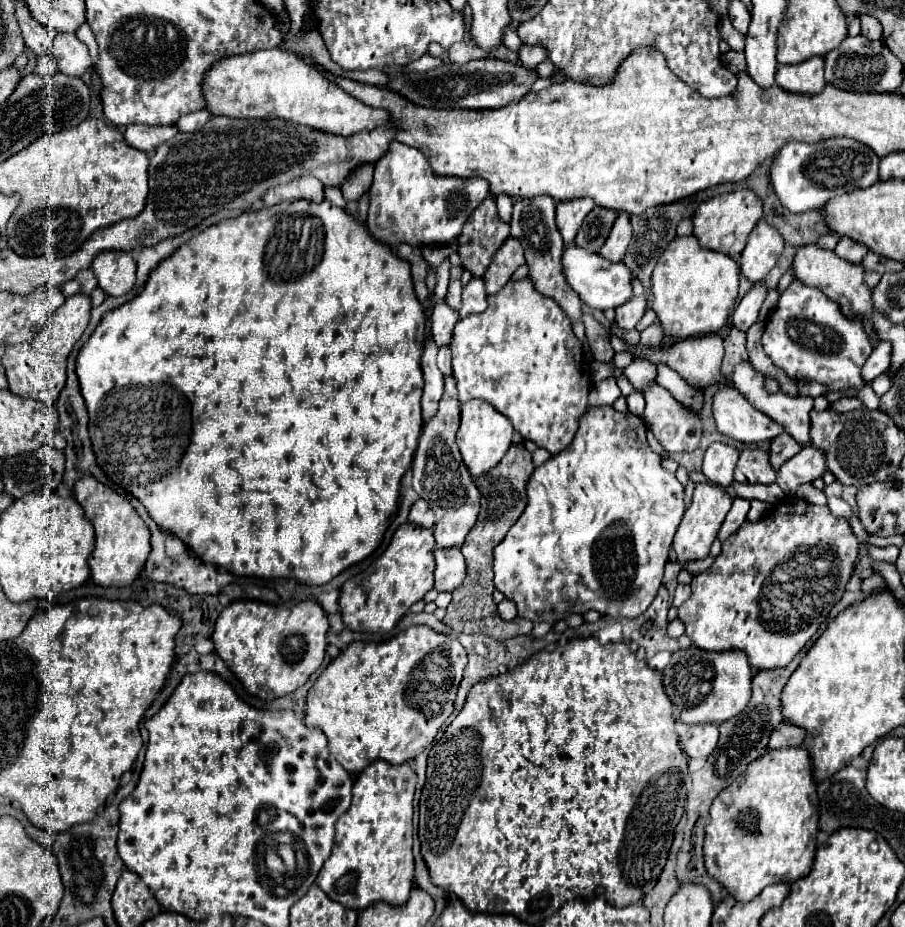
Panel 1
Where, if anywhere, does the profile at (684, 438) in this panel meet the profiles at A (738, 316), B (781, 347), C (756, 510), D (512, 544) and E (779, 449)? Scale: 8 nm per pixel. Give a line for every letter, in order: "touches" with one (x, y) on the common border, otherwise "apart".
A: apart
B: apart
C: apart
D: touches (645, 422)
E: apart

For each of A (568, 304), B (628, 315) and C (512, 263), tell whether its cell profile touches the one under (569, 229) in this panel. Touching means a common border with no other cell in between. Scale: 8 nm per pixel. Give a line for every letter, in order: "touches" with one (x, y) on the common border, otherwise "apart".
A: touches (557, 225)
B: apart
C: apart

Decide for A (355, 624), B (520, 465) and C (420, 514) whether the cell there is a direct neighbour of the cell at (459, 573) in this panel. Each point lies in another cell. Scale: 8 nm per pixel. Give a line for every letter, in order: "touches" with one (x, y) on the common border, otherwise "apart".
A: touches (434, 568)
B: touches (465, 570)
C: apart

